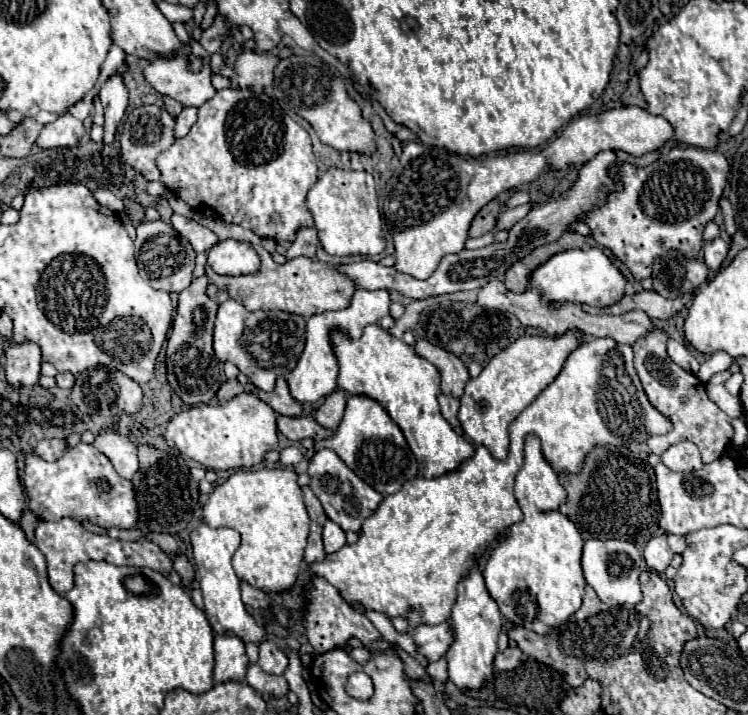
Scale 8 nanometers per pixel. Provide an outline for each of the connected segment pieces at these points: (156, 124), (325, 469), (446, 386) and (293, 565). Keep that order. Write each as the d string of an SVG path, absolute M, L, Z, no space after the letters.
M142 106L142 108L134 108L126 122L124 122L124 130L120 136L120 144L122 144L122 158L136 170L140 172L146 180L158 180L160 172L156 166L156 156L164 150L168 150L174 142L174 118L166 112L166 108L158 108L158 106Z
M322 448L318 450L308 466L308 474L312 478L310 488L316 494L316 498L322 502L322 508L326 512L326 516L330 520L334 520L342 530L354 530L360 532L362 522L366 520L366 516L370 516L374 512L374 508L378 508L382 494L378 494L374 488L370 488L364 480L360 480L342 460L334 450Z
M416 340L414 350L416 350L416 354L420 354L422 358L426 358L430 364L434 364L438 368L442 394L454 396L454 398L460 398L464 394L464 386L470 380L470 376L460 358L456 358L454 354L450 354L438 346L432 346L428 340Z
M260 468L260 470L236 470L230 478L216 486L204 504L204 522L218 528L226 526L236 530L242 536L242 546L234 552L232 566L240 580L246 580L250 586L256 586L266 592L280 592L296 584L298 572L302 570L304 548L308 540L310 518L302 500L302 488L298 486L298 476L292 468Z

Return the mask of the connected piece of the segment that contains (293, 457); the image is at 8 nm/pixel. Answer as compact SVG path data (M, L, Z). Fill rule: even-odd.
M284 448L284 450L280 450L280 464L284 464L284 466L294 466L294 464L298 464L298 462L302 462L302 452L298 450L298 448Z

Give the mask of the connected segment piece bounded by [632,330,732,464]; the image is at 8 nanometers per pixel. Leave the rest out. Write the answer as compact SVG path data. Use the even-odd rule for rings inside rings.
M652 330L646 336L638 338L632 346L634 348L634 366L636 366L636 372L640 376L640 382L644 386L644 392L646 392L650 404L672 422L670 432L666 432L662 436L648 436L646 446L650 448L650 452L660 456L672 444L690 440L700 448L704 464L714 462L716 458L720 458L726 452L728 440L732 438L730 418L728 418L728 426L726 426L726 414L706 396L704 382L700 378L696 378L692 372L682 370L668 358L666 340L668 340L668 336L662 330Z

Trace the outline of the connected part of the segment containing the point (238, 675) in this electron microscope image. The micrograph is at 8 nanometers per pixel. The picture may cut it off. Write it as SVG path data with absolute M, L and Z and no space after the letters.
M216 634L214 636L214 654L216 654L216 668L214 668L214 682L226 680L244 680L248 656L244 650L244 642L230 634Z

